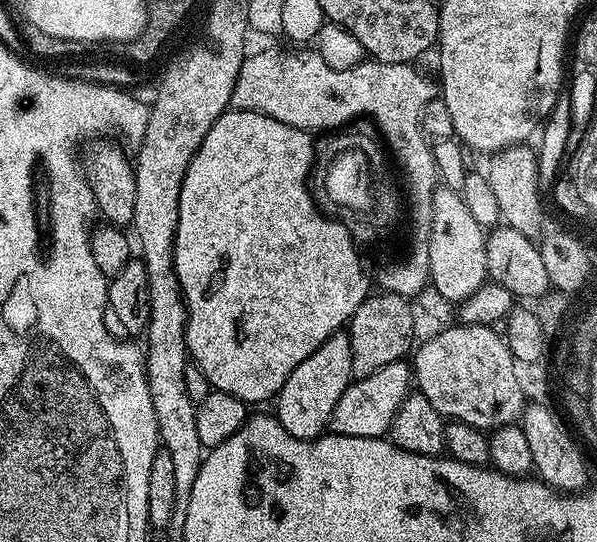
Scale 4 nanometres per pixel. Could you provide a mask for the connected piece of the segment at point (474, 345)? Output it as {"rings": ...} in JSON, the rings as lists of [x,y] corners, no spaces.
{"rings":[[[469,324],[449,325],[438,331],[441,332],[434,339],[427,340],[421,348],[418,346],[411,355],[411,370],[419,394],[427,397],[427,401],[449,421],[467,423],[484,431],[514,424],[523,414],[527,400],[517,381],[515,358],[504,336],[492,326]]]}

